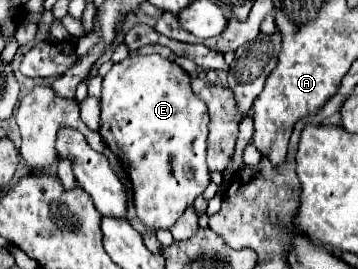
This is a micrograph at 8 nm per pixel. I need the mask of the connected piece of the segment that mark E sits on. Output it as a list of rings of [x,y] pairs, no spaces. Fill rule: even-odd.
[[[131,54],[117,62],[103,78],[101,88],[101,128],[105,144],[119,156],[127,176],[133,182],[133,196],[139,220],[155,232],[157,228],[169,230],[177,218],[185,212],[193,200],[205,192],[209,186],[209,170],[205,162],[207,134],[209,134],[209,112],[205,102],[201,102],[191,90],[191,78],[175,62],[153,56]]]

